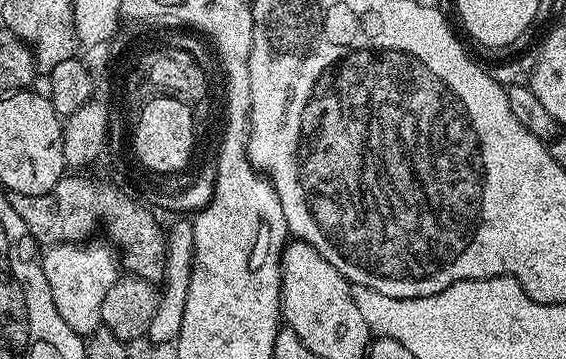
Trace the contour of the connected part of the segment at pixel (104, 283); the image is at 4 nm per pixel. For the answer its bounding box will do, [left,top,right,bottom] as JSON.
[40,241,119,336]

